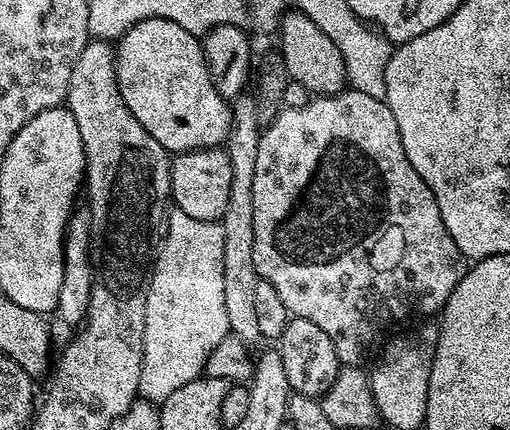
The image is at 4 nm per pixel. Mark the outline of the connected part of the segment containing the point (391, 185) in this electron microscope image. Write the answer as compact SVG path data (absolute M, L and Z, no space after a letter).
M345 90L334 96L316 96L309 99L306 106L281 107L279 111L273 118L272 125L269 128L267 125L260 133L258 162L254 162L256 273L260 275L261 280L270 282L270 286L278 290L282 302L286 302L286 310L292 316L306 318L306 322L314 322L314 326L319 326L328 335L330 342L334 342L334 354L338 354L341 365L356 366L391 324L396 324L399 320L412 320L415 316L432 318L443 312L444 303L450 298L454 286L462 282L470 264L462 250L458 250L454 238L450 238L450 230L446 230L442 214L438 214L438 202L434 202L430 186L426 186L422 174L418 174L418 170L410 166L410 158L406 158L406 146L402 146L402 134L398 134L398 122L394 122L394 114L388 103L369 94Z

